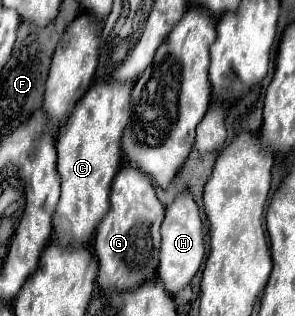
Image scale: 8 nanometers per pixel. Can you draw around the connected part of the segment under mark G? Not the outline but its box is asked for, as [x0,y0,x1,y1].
[95,165,165,291]

